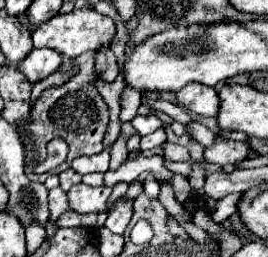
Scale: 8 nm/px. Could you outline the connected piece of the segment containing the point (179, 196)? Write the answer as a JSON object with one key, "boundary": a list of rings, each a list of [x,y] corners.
{"boundary":[[[173,173],[171,179],[167,181],[157,181],[159,185],[171,185],[173,191],[175,191],[175,199],[185,205],[187,199],[191,197],[191,185],[189,185],[189,179],[185,175],[179,175],[179,173]]]}

